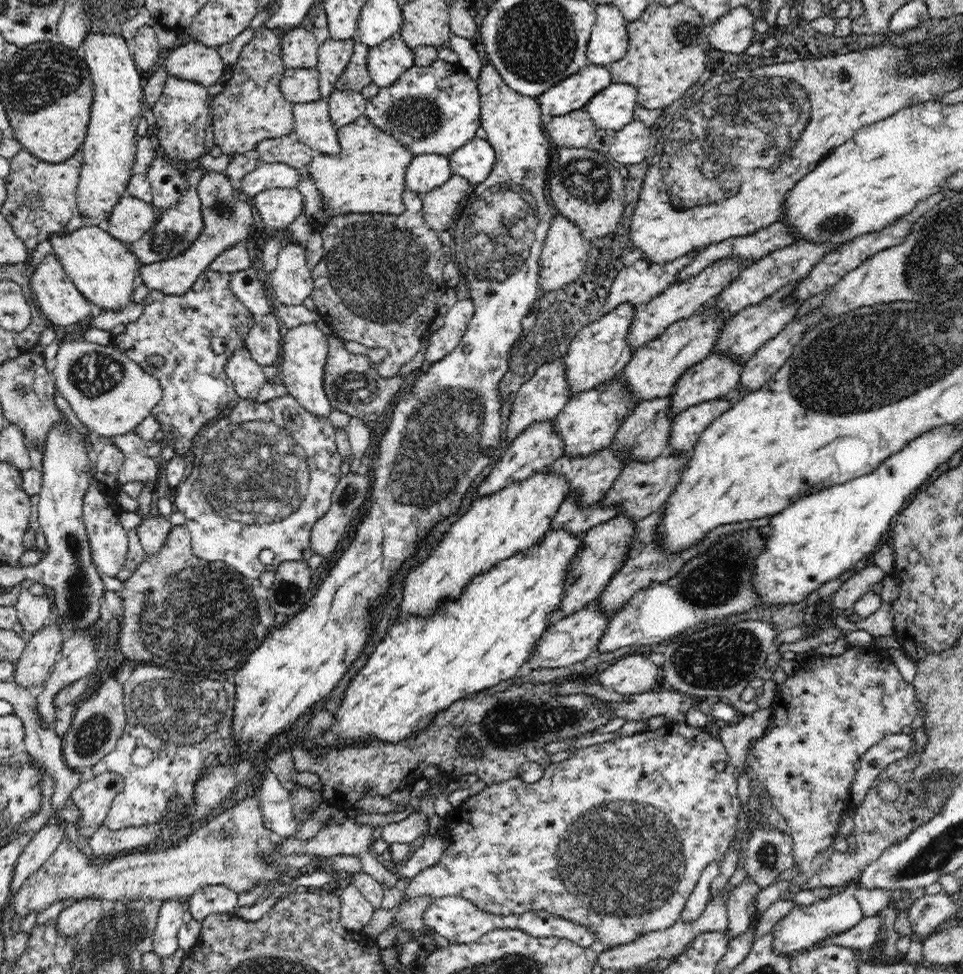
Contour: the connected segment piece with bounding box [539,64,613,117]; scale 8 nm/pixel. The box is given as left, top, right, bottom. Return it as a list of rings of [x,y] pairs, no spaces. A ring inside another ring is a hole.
[[[588,64],[543,92],[539,97],[542,113],[546,117],[552,117],[584,109],[598,92],[604,91],[610,84],[613,84],[612,74],[608,67]]]

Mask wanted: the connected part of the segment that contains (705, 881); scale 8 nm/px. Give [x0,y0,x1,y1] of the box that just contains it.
[679,862,719,923]

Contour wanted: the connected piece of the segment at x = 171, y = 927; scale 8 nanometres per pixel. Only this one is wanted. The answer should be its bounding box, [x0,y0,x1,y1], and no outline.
[153,899,186,958]

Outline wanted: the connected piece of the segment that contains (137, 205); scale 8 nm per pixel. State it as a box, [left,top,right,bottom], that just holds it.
[105,196,158,244]

